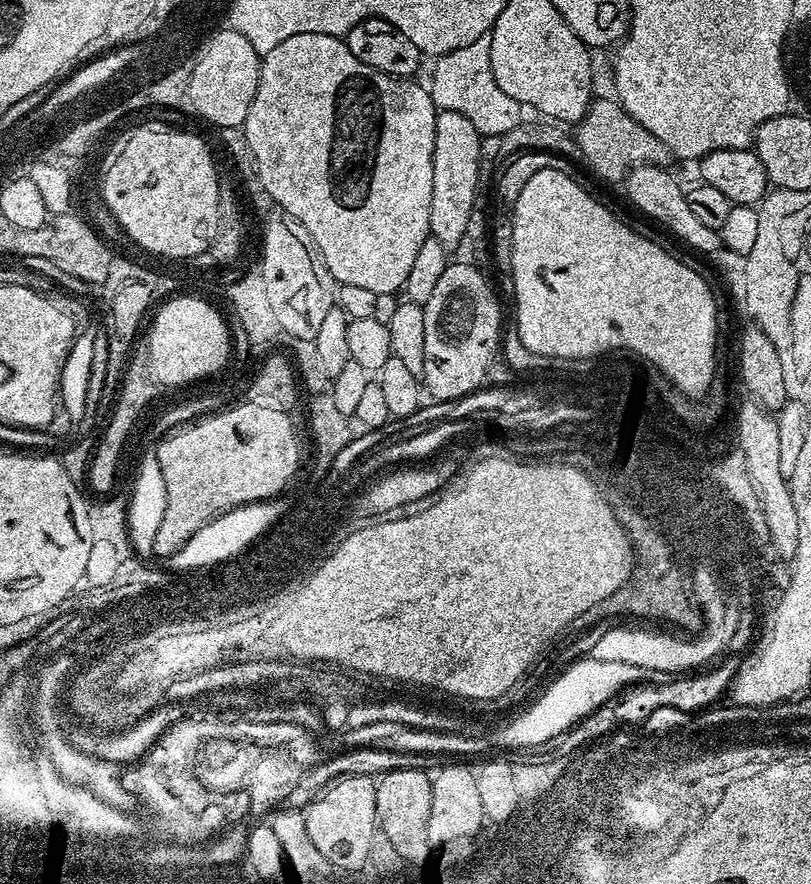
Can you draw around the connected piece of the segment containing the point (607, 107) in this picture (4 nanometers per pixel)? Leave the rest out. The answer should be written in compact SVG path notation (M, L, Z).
M595 97L587 113L575 125L574 139L581 150L584 164L591 172L606 182L620 183L639 164L669 165L672 155L664 143L659 142L644 126L630 118L619 101Z

